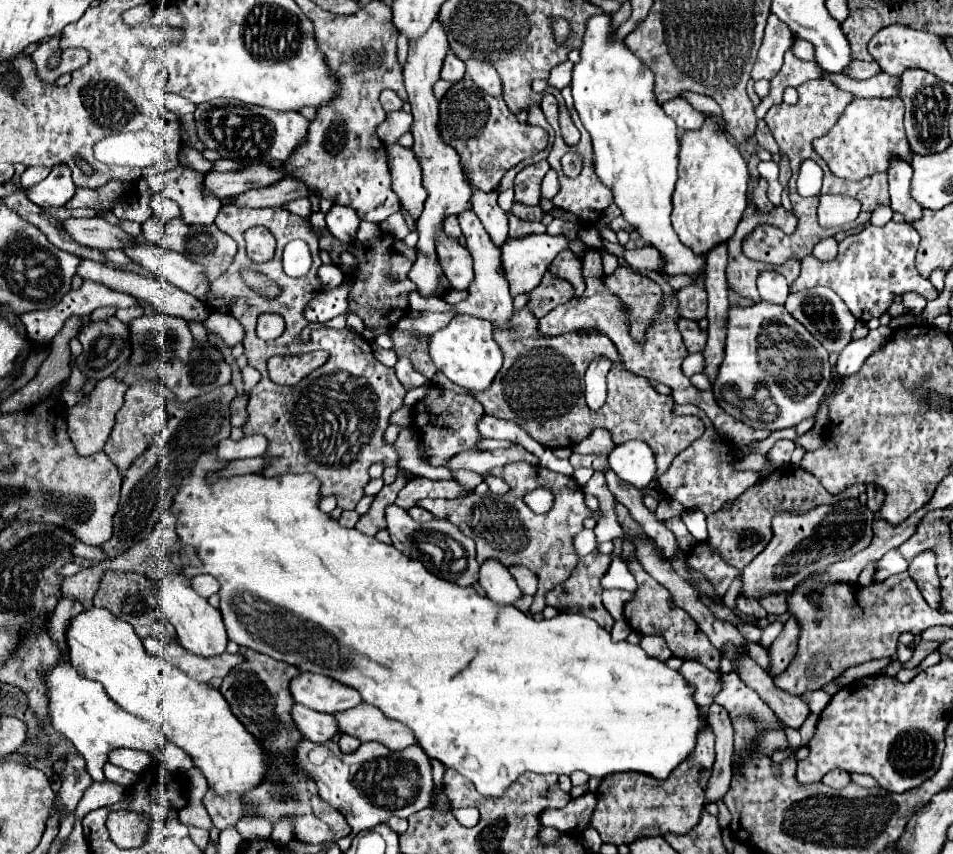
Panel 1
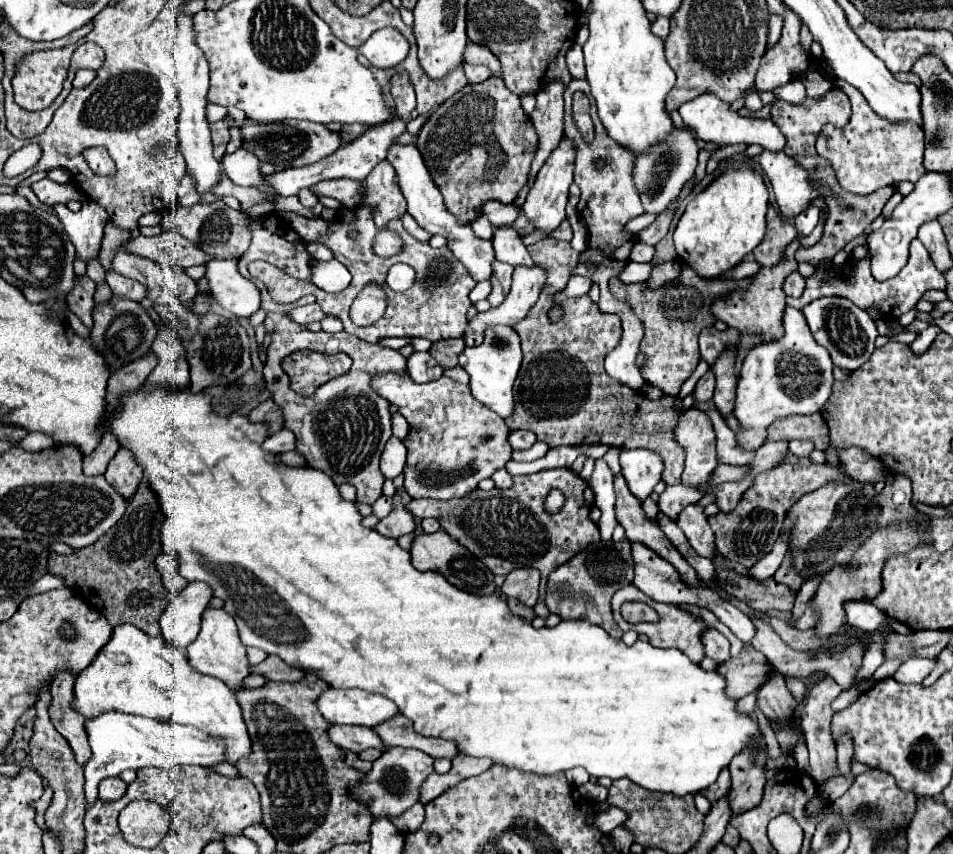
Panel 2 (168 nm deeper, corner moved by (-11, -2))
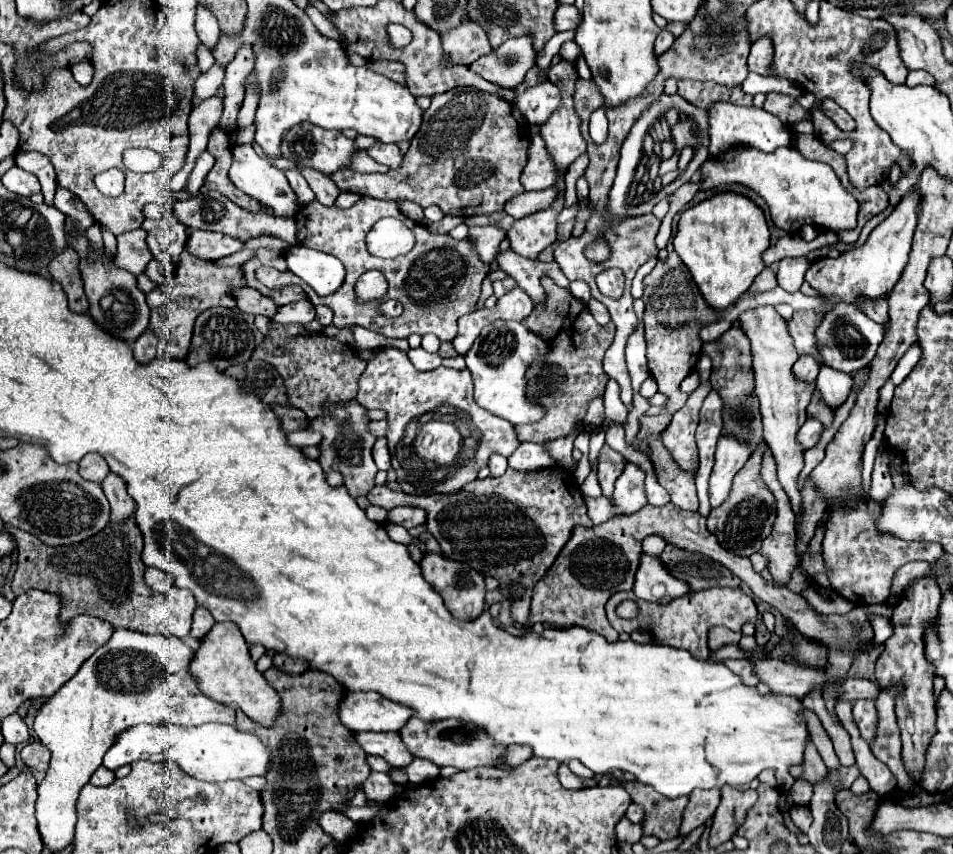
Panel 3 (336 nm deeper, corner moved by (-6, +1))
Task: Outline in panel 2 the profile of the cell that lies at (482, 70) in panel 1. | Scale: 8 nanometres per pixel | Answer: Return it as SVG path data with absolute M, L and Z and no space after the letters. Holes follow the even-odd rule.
M468 42L468 44L466 44L466 50L464 50L464 62L490 66L490 70L492 70L496 76L500 76L500 62L498 62L498 58L496 58L486 46Z

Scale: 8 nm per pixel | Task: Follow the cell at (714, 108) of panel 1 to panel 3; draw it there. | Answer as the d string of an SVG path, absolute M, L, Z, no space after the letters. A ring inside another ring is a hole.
M749 73L747 79L741 83L741 89L743 89L743 93L749 93L749 95L781 93L781 95L789 95L789 97L799 97L803 93L803 89L797 87L797 83L789 83L789 79L763 77L757 73Z

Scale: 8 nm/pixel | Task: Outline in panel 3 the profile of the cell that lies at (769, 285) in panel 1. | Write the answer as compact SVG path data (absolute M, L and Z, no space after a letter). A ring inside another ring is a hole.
M785 257L785 259L781 259L779 261L779 271L777 271L779 285L789 293L799 291L807 267L809 267L807 257Z

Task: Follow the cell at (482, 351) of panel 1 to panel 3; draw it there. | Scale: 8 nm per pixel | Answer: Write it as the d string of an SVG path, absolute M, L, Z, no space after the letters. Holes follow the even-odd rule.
M497 321L485 327L463 357L475 383L475 403L513 425L541 419L543 409L525 399L525 371L545 349L545 343L517 321Z

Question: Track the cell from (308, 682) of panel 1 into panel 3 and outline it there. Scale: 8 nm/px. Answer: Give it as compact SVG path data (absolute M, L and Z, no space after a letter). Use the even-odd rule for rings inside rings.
M347 693L339 703L339 719L351 731L399 731L413 715L409 707L383 699L379 693Z

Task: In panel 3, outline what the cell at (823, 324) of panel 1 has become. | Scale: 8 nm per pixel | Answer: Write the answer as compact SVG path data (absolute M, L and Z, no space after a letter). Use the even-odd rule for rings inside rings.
M835 303L821 319L815 331L815 339L825 365L835 367L843 373L855 373L857 369L869 365L877 353L877 347L883 341L883 325L871 321L851 303Z

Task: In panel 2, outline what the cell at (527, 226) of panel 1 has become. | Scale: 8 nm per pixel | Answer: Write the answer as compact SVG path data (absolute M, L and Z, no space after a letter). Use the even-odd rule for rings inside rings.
M544 238L528 246L528 252L534 262L546 270L548 278L536 306L514 326L522 338L524 360L518 376L516 410L506 418L506 426L510 430L530 430L550 446L606 444L618 448L648 448L666 460L662 480L668 486L678 484L684 470L684 454L674 442L674 426L680 418L680 406L674 406L676 398L664 396L652 402L606 374L604 356L614 350L622 336L616 314L600 312L588 296L554 302L554 295L566 287L580 256L570 242ZM556 306L562 310L562 318L552 322L548 314ZM566 386L572 386L572 390L562 390Z

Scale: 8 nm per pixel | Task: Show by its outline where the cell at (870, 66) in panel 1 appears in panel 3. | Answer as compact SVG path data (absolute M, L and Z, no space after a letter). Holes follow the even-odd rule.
M909 71L905 83L907 85L933 85L933 77L925 71Z

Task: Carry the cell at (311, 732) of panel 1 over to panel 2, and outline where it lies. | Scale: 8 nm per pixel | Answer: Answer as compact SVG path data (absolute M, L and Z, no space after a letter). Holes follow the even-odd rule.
M332 726L328 734L336 746L354 754L360 754L366 748L376 748L380 752L386 750L386 744L380 740L380 736L374 734L374 730L366 730L362 726Z

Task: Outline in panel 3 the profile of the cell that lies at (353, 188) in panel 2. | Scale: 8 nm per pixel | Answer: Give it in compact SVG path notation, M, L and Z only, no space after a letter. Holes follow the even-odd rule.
M457 87L433 97L399 169L391 169L385 175L363 175L345 169L335 171L331 177L339 191L375 199L411 199L421 207L439 205L445 215L463 219L495 213L509 199L525 191L519 175L527 165L527 137L531 137L531 127L513 103L475 87ZM441 155L445 161L441 167L435 167Z

